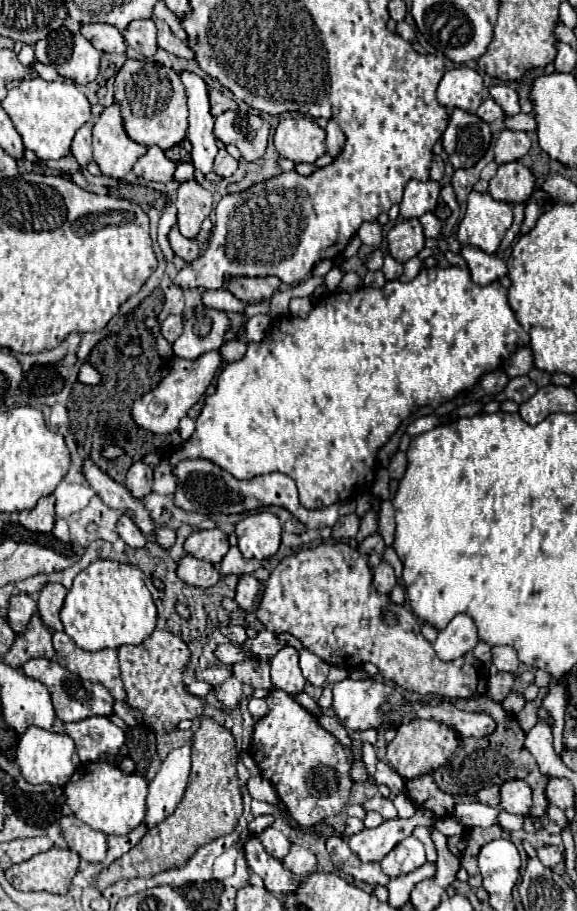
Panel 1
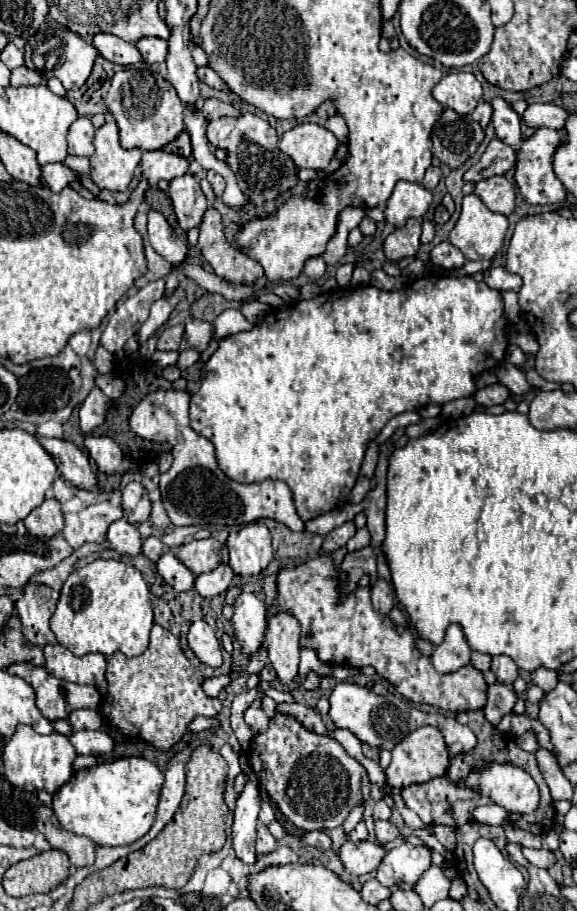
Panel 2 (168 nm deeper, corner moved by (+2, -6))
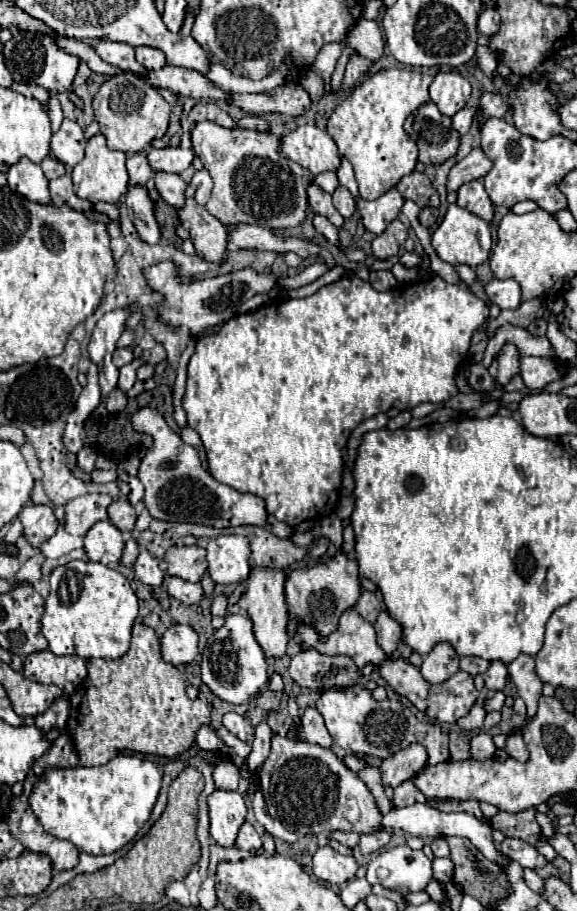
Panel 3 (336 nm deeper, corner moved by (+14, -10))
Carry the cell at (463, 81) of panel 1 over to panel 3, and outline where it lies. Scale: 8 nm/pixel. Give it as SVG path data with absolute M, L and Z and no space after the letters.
M437 73L431 87L431 101L439 107L443 115L453 115L465 107L471 97L471 85L459 73Z

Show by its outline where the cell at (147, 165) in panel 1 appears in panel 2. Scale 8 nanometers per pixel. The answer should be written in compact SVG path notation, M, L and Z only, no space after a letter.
M145 151L141 159L141 173L149 185L157 185L161 179L171 181L187 173L189 159L165 153L165 151Z

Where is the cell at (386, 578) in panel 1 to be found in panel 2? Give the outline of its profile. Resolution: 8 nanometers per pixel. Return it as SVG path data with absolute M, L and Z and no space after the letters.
M377 579L377 583L371 587L371 599L373 599L373 607L379 613L389 613L391 607L395 605L395 589L391 583L387 583L385 579Z

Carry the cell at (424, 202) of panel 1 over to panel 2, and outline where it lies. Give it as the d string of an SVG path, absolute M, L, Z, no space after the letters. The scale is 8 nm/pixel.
M399 181L393 189L393 195L387 201L387 209L385 209L387 223L401 227L411 217L421 219L431 203L433 203L433 195L429 189L417 183Z

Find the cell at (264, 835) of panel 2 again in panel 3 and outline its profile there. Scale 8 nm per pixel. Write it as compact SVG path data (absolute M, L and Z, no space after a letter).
M243 823L239 833L237 833L237 839L235 839L235 845L239 849L245 849L245 851L251 851L251 849L259 849L261 847L261 839L257 835L257 831L253 829L251 823Z

